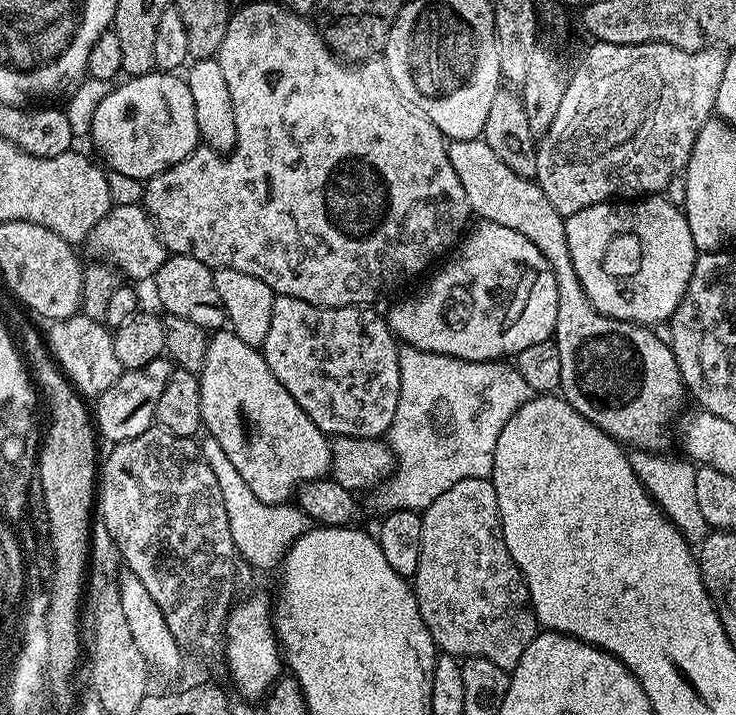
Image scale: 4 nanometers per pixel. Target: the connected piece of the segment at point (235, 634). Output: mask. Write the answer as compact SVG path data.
M253 591L245 600L237 599L228 613L228 624L224 628L224 655L228 660L228 672L236 683L241 697L263 697L282 676L282 653L276 629L272 627L273 601L262 593Z

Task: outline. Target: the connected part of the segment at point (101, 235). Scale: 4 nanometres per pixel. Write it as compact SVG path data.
M117 204L112 207L106 218L102 218L102 222L98 222L98 226L94 226L94 230L88 235L86 248L96 255L93 257L111 262L132 282L151 281L170 255L164 243L160 241L160 234L156 231L151 216L140 204L130 206Z

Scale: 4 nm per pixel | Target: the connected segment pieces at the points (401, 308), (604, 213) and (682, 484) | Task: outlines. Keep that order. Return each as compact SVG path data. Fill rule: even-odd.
M489 220L477 225L459 241L453 256L433 274L421 296L404 300L386 312L388 327L397 341L409 348L482 362L514 358L526 346L534 346L534 342L553 339L558 318L558 286L547 258L530 238L510 230L510 226Z
M653 194L631 202L595 204L565 219L566 242L576 277L600 315L631 324L657 326L663 320L671 321L674 310L682 302L698 253L683 211L664 198Z
M632 448L628 452L628 461L634 474L638 474L642 486L651 494L668 521L688 539L689 545L698 546L708 537L710 529L702 509L698 506L698 493L694 486L697 465L684 458L675 460L668 455L672 454L645 452L643 448Z

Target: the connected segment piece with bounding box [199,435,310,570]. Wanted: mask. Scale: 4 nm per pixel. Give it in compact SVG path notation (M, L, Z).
M205 435L203 439L199 441L200 455L204 457L210 470L214 470L214 478L218 478L218 490L222 490L222 502L226 502L226 518L230 522L230 534L234 538L238 556L245 559L255 570L272 568L275 564L277 567L288 547L303 532L308 531L310 527L308 517L292 502L286 504L258 502L250 486L242 482L242 474L238 474L238 470L234 470L234 465L230 463L230 458L222 454L222 446L218 446L216 439L209 435Z

